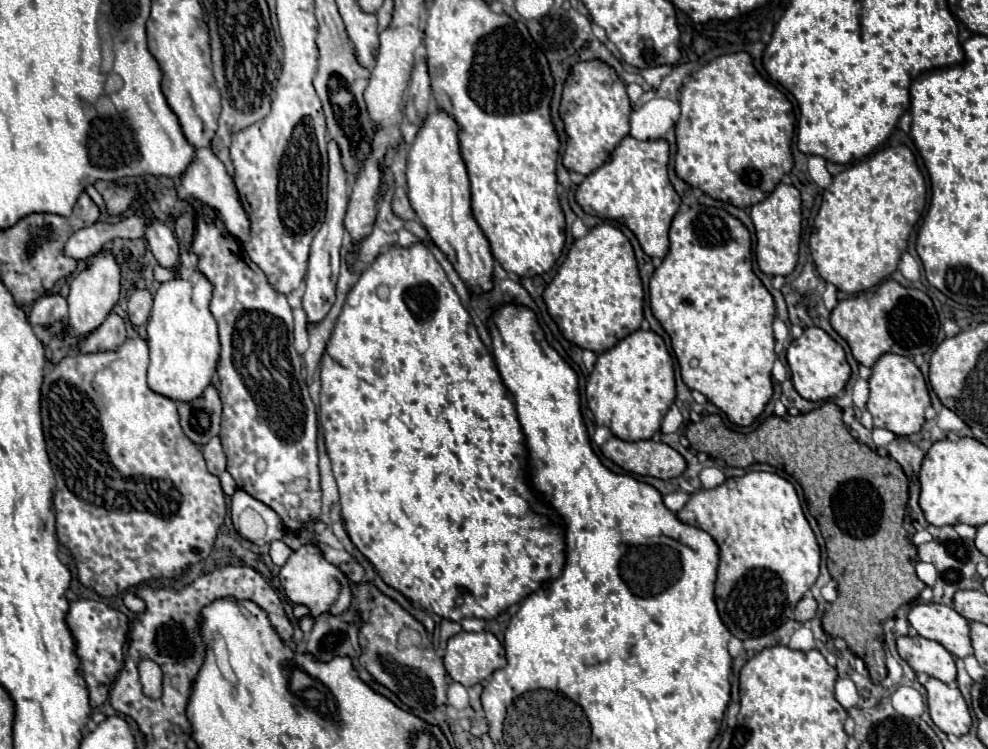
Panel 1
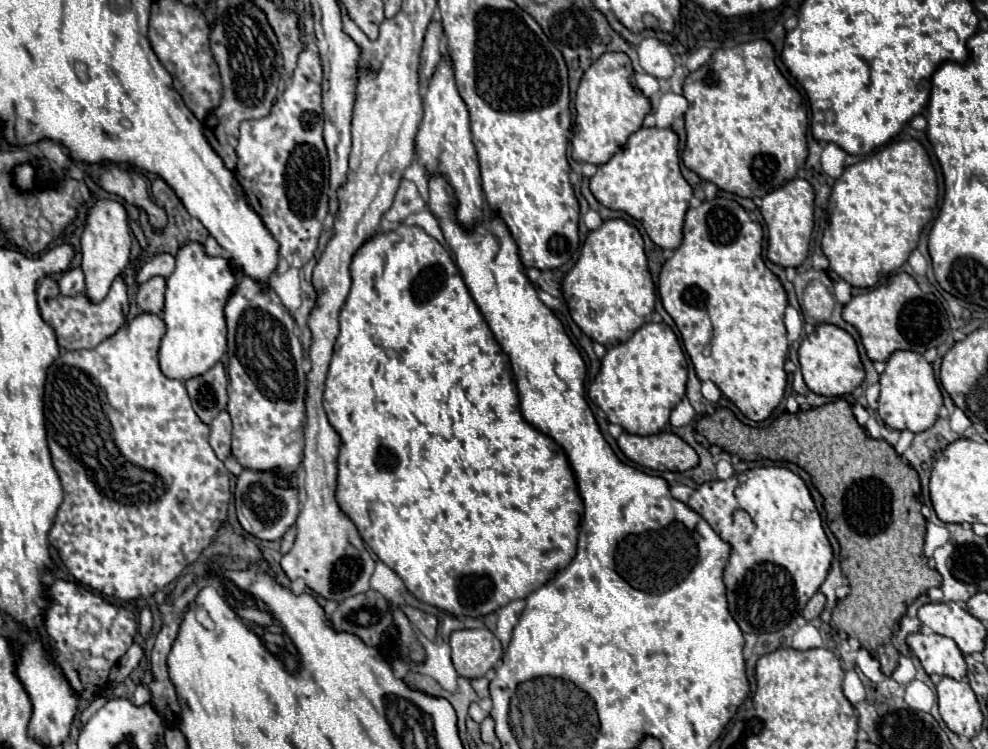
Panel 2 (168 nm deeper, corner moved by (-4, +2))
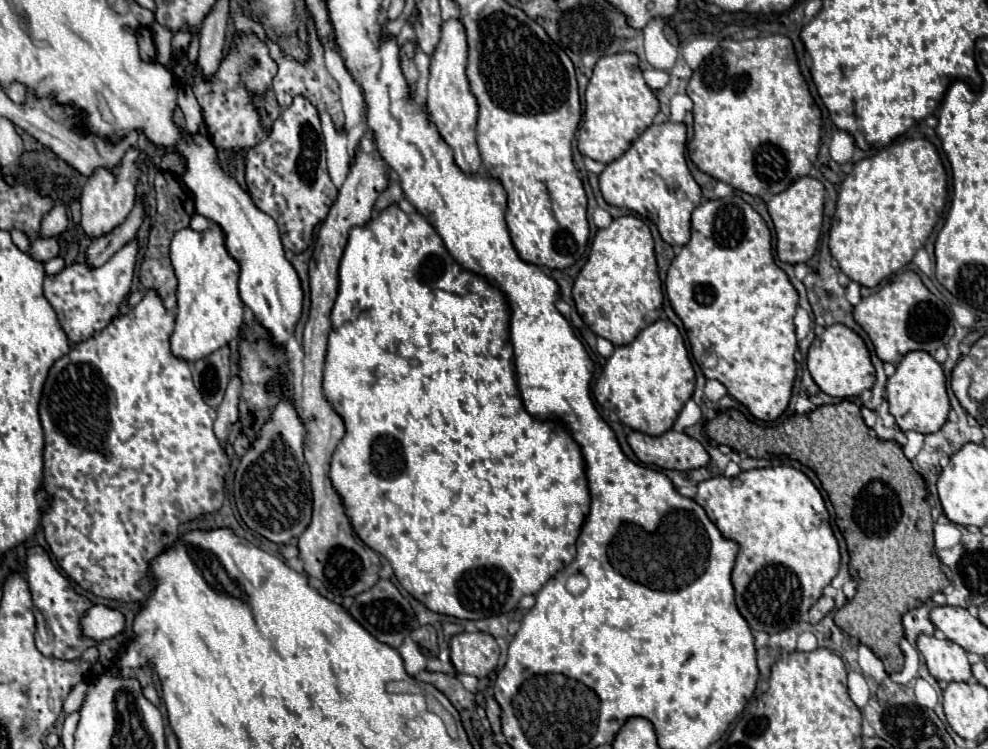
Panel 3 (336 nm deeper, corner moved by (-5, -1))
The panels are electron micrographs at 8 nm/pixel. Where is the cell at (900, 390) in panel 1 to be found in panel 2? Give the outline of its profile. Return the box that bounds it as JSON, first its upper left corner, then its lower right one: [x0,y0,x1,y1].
[878,350,942,434]

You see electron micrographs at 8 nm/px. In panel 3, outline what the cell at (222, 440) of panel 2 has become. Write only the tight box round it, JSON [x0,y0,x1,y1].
[215,375,241,443]

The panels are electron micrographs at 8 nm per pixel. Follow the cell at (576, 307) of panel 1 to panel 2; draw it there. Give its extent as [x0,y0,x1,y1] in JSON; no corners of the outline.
[562,218,656,348]

